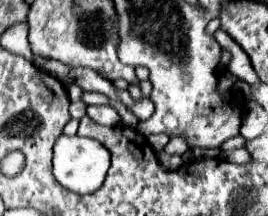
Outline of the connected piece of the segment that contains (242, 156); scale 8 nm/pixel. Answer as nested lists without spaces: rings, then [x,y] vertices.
[[[242,147],[242,149],[234,149],[234,151],[226,151],[226,153],[222,153],[220,157],[226,159],[226,161],[230,161],[230,163],[238,163],[238,165],[244,165],[244,163],[252,161],[250,153],[248,153],[244,147]]]

